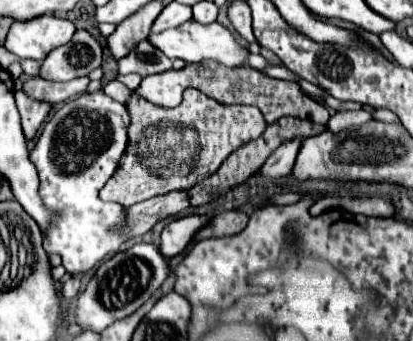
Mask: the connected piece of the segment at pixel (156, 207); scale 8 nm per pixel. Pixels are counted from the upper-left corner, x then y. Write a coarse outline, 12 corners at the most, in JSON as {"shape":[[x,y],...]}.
{"shape":[[169,192],[129,206],[129,238],[189,208],[187,192]]}

